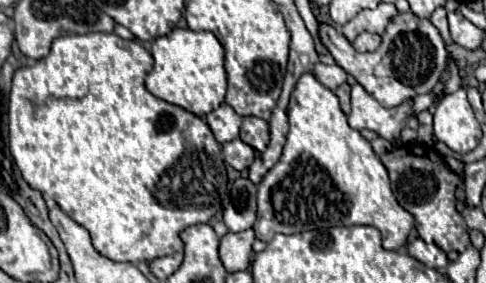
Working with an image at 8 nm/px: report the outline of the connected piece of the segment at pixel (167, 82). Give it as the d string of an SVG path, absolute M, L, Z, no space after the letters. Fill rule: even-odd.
M172 29L168 35L154 39L152 49L154 67L146 77L146 89L172 105L178 105L198 117L206 117L210 111L224 103L226 95L226 71L224 71L224 47L210 31Z

